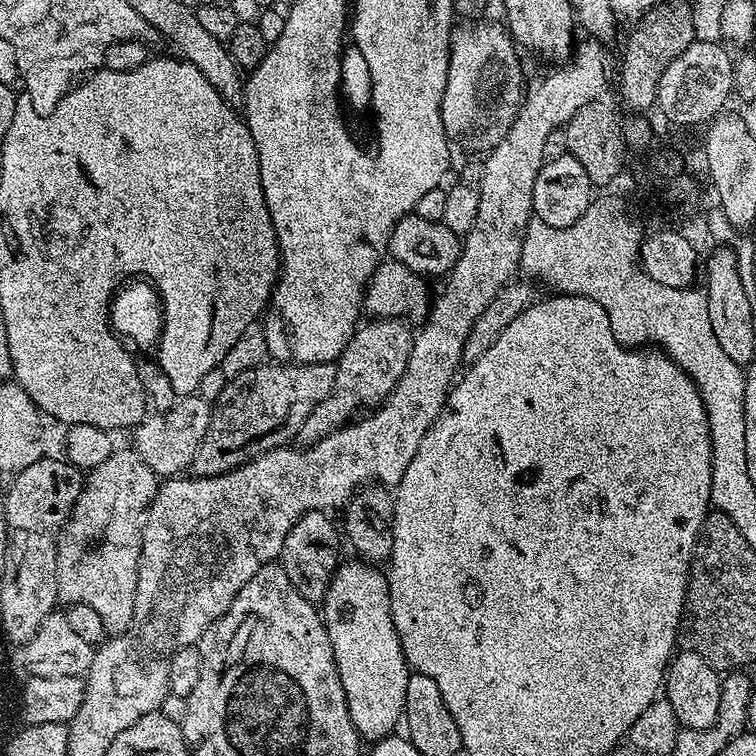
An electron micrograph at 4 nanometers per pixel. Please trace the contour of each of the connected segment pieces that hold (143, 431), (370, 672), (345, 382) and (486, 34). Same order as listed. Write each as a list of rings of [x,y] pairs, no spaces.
[[[199,394],[181,396],[175,402],[165,410],[161,420],[153,422],[152,428],[137,427],[131,444],[157,478],[176,478],[187,473],[194,454],[198,454],[198,446],[202,446],[202,438],[206,438],[206,426],[210,426],[213,405]]]
[[[351,559],[337,564],[332,573],[322,601],[322,619],[342,678],[350,722],[365,741],[375,742],[393,735],[401,723],[410,669],[394,626],[387,575],[367,560]]]
[[[372,318],[367,322],[361,323],[356,329],[356,333],[350,338],[350,342],[346,342],[346,346],[341,348],[340,355],[335,361],[334,386],[328,397],[322,402],[318,402],[318,406],[314,406],[310,418],[306,418],[306,422],[302,422],[298,437],[299,443],[302,442],[301,445],[314,445],[330,435],[331,432],[336,432],[339,428],[344,427],[357,415],[356,408],[364,408],[360,410],[379,408],[384,399],[394,390],[394,386],[398,386],[402,374],[406,374],[406,362],[410,362],[410,350],[414,339],[413,329],[408,329],[411,327],[400,318]]]
[[[464,22],[453,31],[440,117],[449,137],[473,140],[491,150],[515,122],[526,99],[526,87],[516,41],[503,23],[486,23]]]

